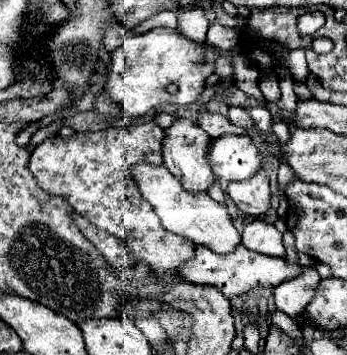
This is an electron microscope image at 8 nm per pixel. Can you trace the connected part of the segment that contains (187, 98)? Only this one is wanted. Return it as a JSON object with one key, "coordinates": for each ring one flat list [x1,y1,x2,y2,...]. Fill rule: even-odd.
{"coordinates":[[155,28,145,34,127,36,121,48,110,57,109,76,105,92,111,102,119,104,129,118,141,118,161,104,189,106,199,100,207,76,213,74,217,54,205,50,203,44,181,36,177,30],[175,84,177,94,169,94,167,86]]}

